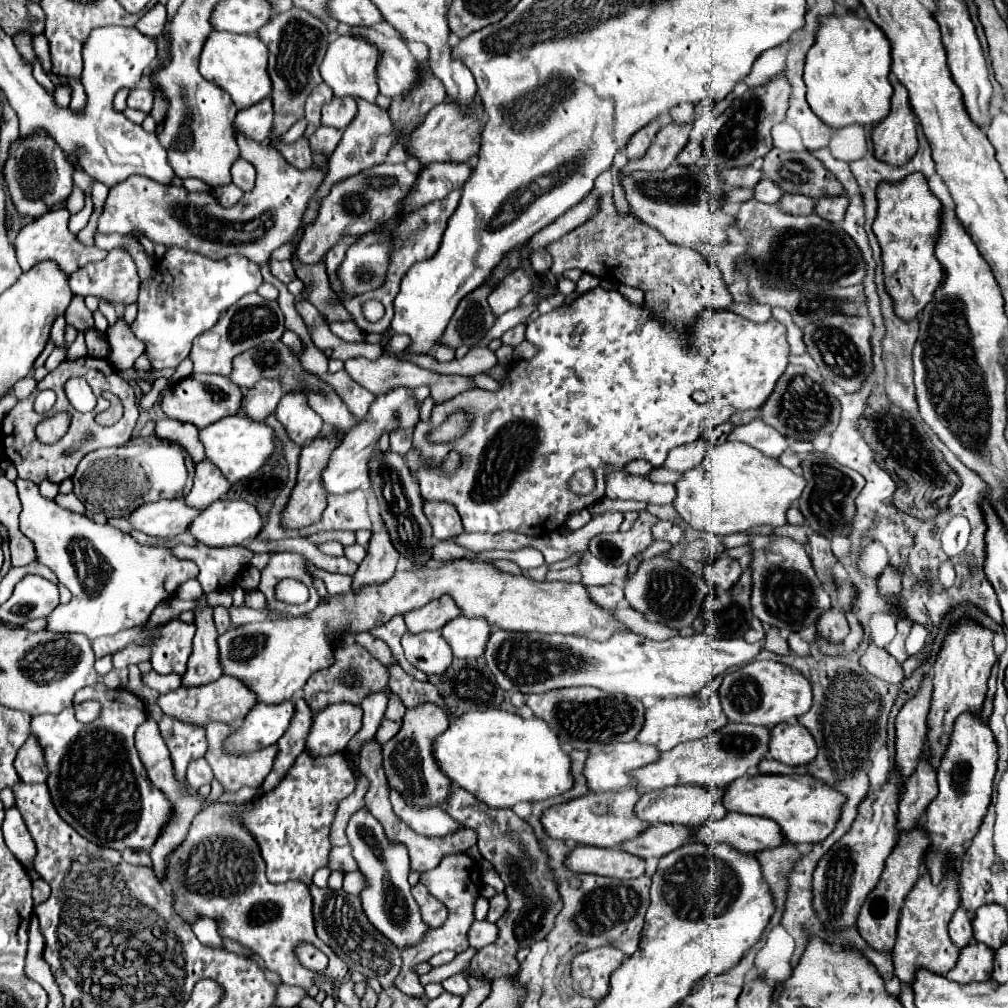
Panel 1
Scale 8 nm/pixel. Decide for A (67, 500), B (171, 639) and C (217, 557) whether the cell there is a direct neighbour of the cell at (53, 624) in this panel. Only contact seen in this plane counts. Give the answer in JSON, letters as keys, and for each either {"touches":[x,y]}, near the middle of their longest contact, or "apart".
{"A":{"touches":[67,508]},"B":{"touches":[118,631]},"C":{"touches":[184,559]}}

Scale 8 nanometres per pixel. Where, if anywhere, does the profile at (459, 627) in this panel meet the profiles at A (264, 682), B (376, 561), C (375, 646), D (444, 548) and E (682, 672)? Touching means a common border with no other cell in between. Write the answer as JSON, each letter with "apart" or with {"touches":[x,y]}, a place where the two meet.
{"A":{"touches":[478,616]},"B":"apart","C":"apart","D":"apart","E":{"touches":[487,642]}}

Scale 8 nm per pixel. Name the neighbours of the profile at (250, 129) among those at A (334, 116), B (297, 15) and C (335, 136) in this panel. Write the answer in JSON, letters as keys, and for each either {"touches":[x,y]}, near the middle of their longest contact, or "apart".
{"A":"apart","B":{"touches":[273,116]},"C":"apart"}

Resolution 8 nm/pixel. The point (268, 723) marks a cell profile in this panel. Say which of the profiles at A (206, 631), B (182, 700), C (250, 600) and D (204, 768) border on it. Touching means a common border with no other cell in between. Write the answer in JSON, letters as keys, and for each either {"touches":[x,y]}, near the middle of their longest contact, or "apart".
{"A":"apart","B":{"touches":[248,713]},"C":"apart","D":"apart"}

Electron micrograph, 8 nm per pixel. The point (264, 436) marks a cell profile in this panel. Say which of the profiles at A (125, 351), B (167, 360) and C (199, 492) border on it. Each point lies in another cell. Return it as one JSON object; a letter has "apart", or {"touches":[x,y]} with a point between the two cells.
{"A":"apart","B":"apart","C":{"touches":[219,469]}}

